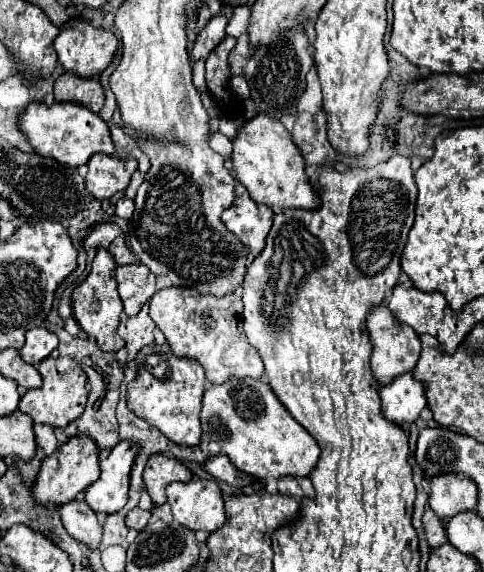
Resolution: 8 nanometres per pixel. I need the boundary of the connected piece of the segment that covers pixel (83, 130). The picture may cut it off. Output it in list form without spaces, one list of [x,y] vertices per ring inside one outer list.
[[[31,102],[27,110],[21,114],[19,128],[27,136],[27,140],[33,144],[35,152],[41,156],[49,156],[59,160],[67,166],[81,166],[87,164],[89,158],[97,152],[113,156],[115,146],[109,132],[109,124],[99,116],[89,112],[87,108],[79,104],[59,104],[45,106],[41,102]]]

